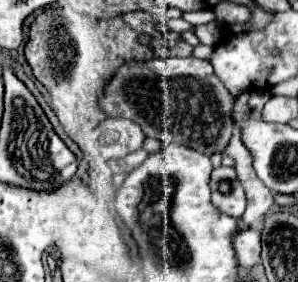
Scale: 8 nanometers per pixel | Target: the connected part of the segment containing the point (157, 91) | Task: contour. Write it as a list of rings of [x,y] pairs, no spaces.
[[[186,57],[130,61],[122,65],[106,85],[100,107],[108,117],[136,121],[148,137],[156,137],[162,143],[180,143],[204,155],[214,155],[224,153],[232,137],[234,101],[236,97],[216,77],[210,61]]]

